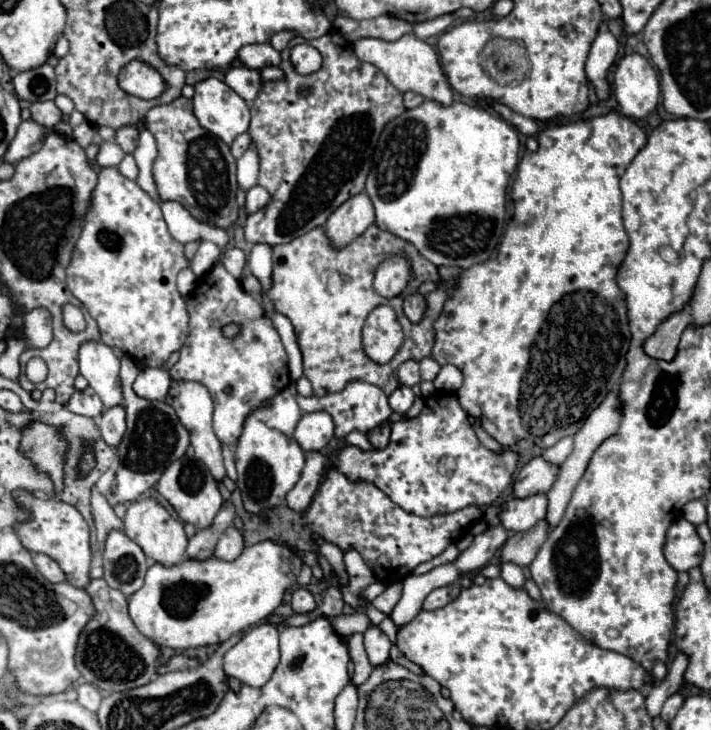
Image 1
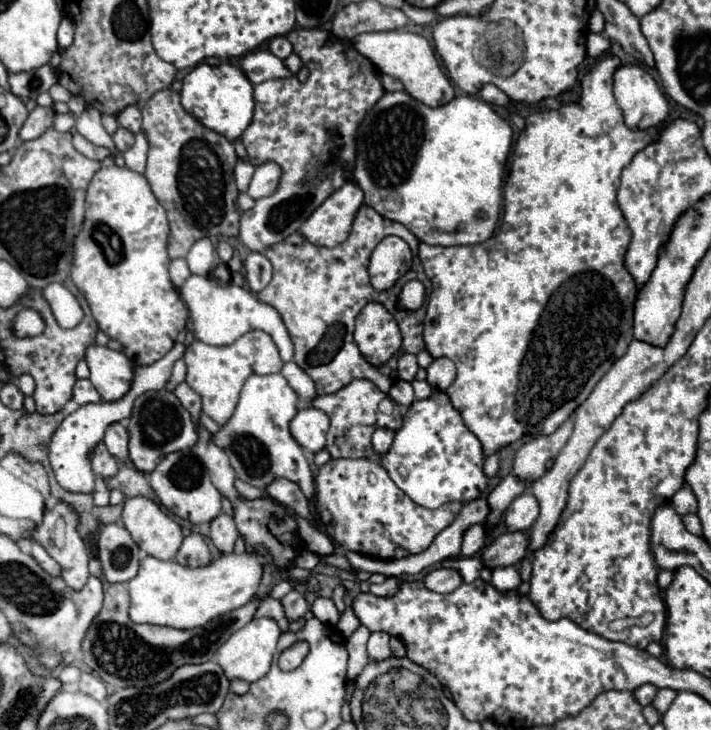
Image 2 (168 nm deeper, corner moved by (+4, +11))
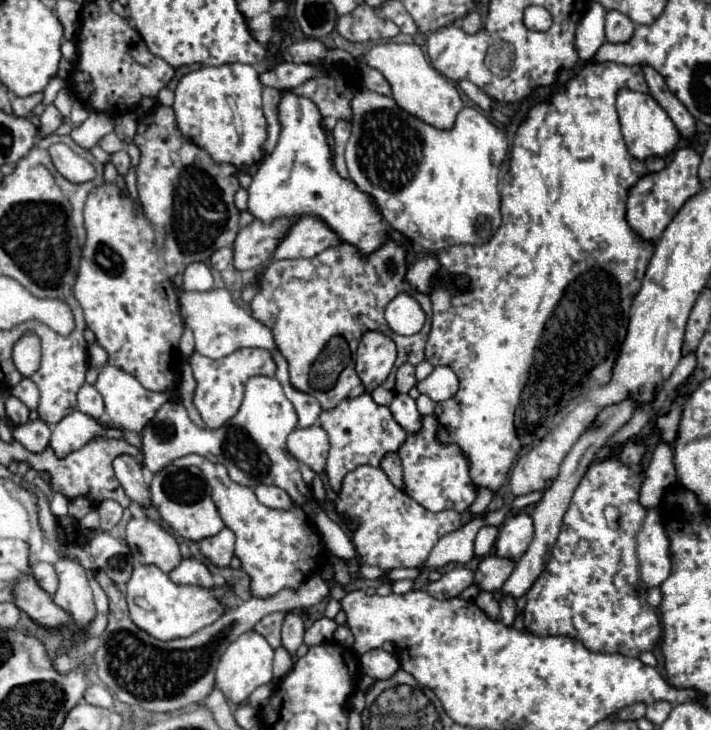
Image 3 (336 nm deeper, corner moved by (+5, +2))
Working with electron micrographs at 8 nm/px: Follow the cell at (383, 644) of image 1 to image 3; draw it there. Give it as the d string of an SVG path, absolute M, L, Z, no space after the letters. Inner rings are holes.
M372 649L360 657L360 669L364 675L382 681L390 679L400 669L400 663L392 653L386 653L384 649Z

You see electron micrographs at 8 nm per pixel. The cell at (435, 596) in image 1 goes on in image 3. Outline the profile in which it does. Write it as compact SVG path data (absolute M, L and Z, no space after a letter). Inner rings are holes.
M458 565L448 573L444 573L438 581L428 583L426 591L438 599L450 599L450 597L458 597L472 583L474 583L474 573L468 567Z

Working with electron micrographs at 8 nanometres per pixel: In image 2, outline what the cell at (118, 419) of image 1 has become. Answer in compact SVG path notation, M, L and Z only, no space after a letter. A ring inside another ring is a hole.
M113 422L113 424L109 424L109 428L105 430L103 442L105 442L107 450L109 450L113 456L129 462L129 456L127 456L127 430L125 430L125 424L123 424L123 422Z

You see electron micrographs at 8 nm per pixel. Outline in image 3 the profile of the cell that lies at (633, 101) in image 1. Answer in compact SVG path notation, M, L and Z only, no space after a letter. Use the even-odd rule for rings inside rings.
M622 89L618 93L616 109L620 115L620 125L622 125L626 147L634 159L646 161L648 157L668 157L670 153L676 151L678 141L680 141L678 129L674 129L674 123L670 121L670 117L666 117L666 111L648 93Z

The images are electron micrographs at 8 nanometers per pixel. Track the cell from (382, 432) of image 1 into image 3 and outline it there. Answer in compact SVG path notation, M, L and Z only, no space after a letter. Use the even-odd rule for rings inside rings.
M388 453L388 455L382 459L382 469L384 469L384 473L390 477L390 481L392 481L398 489L404 489L402 463L400 463L398 453Z

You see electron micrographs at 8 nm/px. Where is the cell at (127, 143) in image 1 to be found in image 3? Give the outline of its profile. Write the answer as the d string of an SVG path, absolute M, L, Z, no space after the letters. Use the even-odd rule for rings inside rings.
M126 151L114 153L114 155L112 155L112 163L114 163L114 167L116 167L116 171L118 171L120 175L126 175L128 169L130 169L130 157L128 157Z

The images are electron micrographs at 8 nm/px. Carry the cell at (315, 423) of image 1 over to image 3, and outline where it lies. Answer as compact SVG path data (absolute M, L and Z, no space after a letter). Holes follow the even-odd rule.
M320 425L306 429L298 427L288 437L288 451L294 459L308 465L316 475L322 475L328 457L328 435Z

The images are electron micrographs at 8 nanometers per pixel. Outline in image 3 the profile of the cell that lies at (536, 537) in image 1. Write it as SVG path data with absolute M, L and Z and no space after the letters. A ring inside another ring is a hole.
M490 555L480 561L474 583L480 591L496 593L496 591L500 591L500 587L504 585L504 581L510 577L512 571L514 571L514 561Z

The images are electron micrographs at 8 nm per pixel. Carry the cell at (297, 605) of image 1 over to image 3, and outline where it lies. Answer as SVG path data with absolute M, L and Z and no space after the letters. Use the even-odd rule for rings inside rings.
M288 613L282 625L282 647L294 655L298 651L298 647L302 645L302 637L304 637L304 623L302 617L298 613Z

